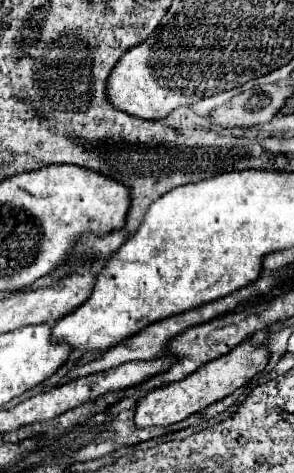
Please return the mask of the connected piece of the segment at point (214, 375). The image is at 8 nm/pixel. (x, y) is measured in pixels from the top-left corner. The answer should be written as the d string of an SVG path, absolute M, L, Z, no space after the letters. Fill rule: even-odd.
M244 341L244 345L234 347L228 355L202 365L198 371L188 375L186 379L150 391L146 397L142 397L138 401L134 423L140 425L140 427L172 425L172 423L178 423L178 421L194 415L194 413L200 413L208 405L228 397L230 393L234 393L238 387L242 387L246 381L250 381L256 373L264 371L266 363L268 363L268 351L262 345L252 347L250 341Z

